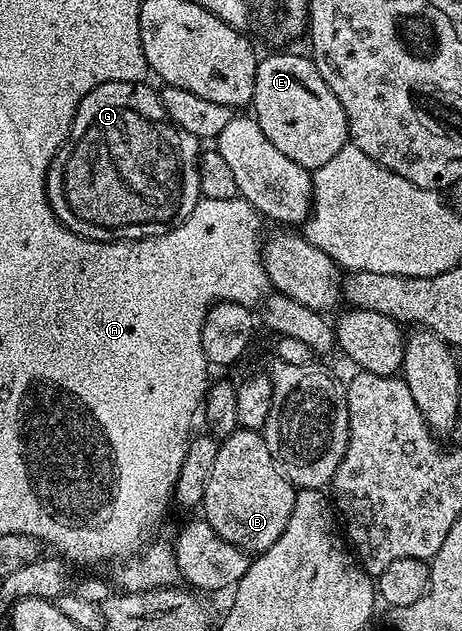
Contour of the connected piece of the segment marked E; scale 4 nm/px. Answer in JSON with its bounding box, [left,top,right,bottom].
[251,52,349,170]

